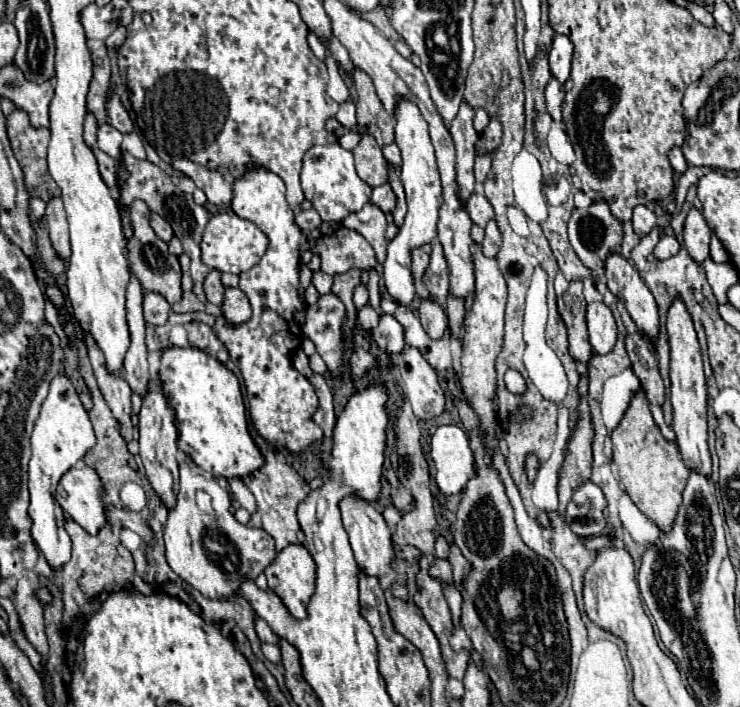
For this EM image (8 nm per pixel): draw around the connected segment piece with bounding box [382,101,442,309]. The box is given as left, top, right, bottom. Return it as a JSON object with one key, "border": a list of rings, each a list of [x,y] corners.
{"border":[[[400,101],[394,119],[396,119],[396,145],[402,149],[402,175],[400,175],[400,179],[402,179],[404,193],[406,193],[408,213],[404,217],[400,231],[396,233],[396,237],[388,243],[388,257],[382,265],[382,277],[384,277],[384,287],[390,293],[392,301],[410,309],[412,301],[416,297],[414,277],[410,273],[412,251],[416,247],[432,243],[432,239],[436,237],[438,209],[442,205],[442,187],[440,187],[440,175],[438,175],[436,157],[434,157],[434,147],[430,145],[428,125],[422,119],[418,107],[410,101]]]}

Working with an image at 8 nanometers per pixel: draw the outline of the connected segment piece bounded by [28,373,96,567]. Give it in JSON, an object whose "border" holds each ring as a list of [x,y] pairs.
{"border":[[[58,373],[50,381],[48,397],[44,399],[40,407],[40,415],[34,423],[32,431],[32,459],[30,459],[30,479],[28,479],[28,489],[30,489],[30,517],[32,517],[32,537],[36,545],[42,549],[46,561],[50,567],[62,567],[70,559],[70,537],[64,529],[64,513],[62,507],[56,501],[56,485],[76,461],[80,461],[88,449],[94,447],[94,429],[90,425],[88,413],[84,405],[80,403],[80,397],[72,385],[72,381],[64,375]]]}

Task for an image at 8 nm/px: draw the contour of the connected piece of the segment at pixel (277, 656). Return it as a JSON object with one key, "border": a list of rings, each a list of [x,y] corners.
{"border":[[[262,643],[262,653],[264,653],[264,657],[266,657],[268,661],[272,661],[272,663],[276,663],[276,665],[282,663],[282,653],[280,653],[280,649],[278,649],[276,645]]]}

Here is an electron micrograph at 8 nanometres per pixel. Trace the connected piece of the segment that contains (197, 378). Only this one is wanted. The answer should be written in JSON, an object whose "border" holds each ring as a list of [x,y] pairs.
{"border":[[[168,347],[162,351],[158,375],[176,415],[176,443],[204,473],[230,479],[250,475],[262,467],[262,455],[248,433],[240,383],[230,369],[196,347]]]}

